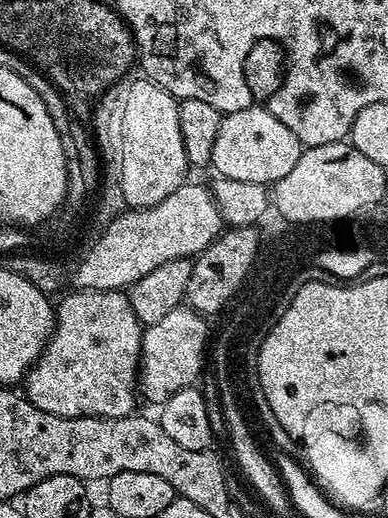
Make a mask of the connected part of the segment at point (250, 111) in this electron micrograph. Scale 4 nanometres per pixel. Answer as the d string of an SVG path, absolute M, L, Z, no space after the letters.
M252 105L237 113L223 115L221 129L217 129L217 142L213 145L213 157L210 166L215 167L215 175L233 181L253 181L264 185L274 185L285 173L293 173L293 165L304 153L304 146L299 142L293 129L286 127L266 106Z

